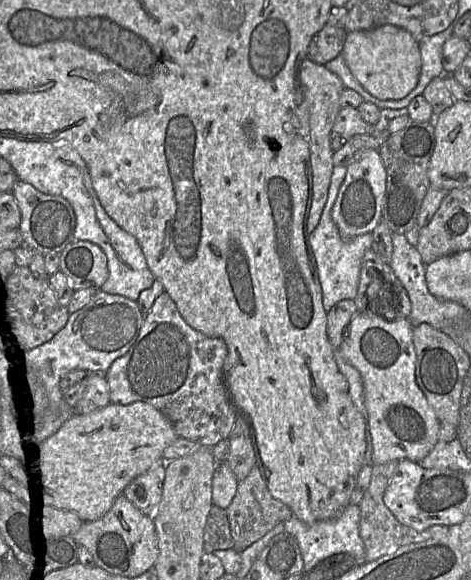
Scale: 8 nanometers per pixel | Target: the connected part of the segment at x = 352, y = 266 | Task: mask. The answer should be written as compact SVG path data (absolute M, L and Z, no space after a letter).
M345 166L333 167L327 201L319 223L316 228L307 235L307 242L315 260L317 274L322 289L323 308L326 312L341 300L354 300L357 294L362 260L366 251L371 249L372 245L371 233L364 233L352 239L345 240L341 237L338 228L332 221L331 210L337 198L340 186L345 179L346 172L347 168Z

